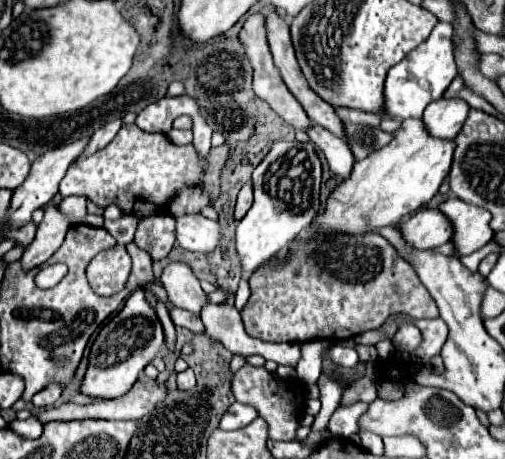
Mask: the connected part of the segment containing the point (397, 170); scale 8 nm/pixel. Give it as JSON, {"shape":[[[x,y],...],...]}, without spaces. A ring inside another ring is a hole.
{"shape":[[[406,119],[402,121],[400,129],[394,131],[394,139],[384,145],[382,149],[370,153],[370,157],[356,161],[352,175],[342,181],[332,195],[328,197],[326,211],[314,219],[314,227],[310,233],[322,229],[326,233],[366,233],[372,227],[384,227],[384,225],[396,225],[402,221],[402,217],[408,217],[412,211],[426,205],[436,193],[440,183],[450,171],[452,165],[452,153],[454,153],[454,141],[442,141],[438,137],[430,137],[430,133],[424,127],[422,119]]]}

